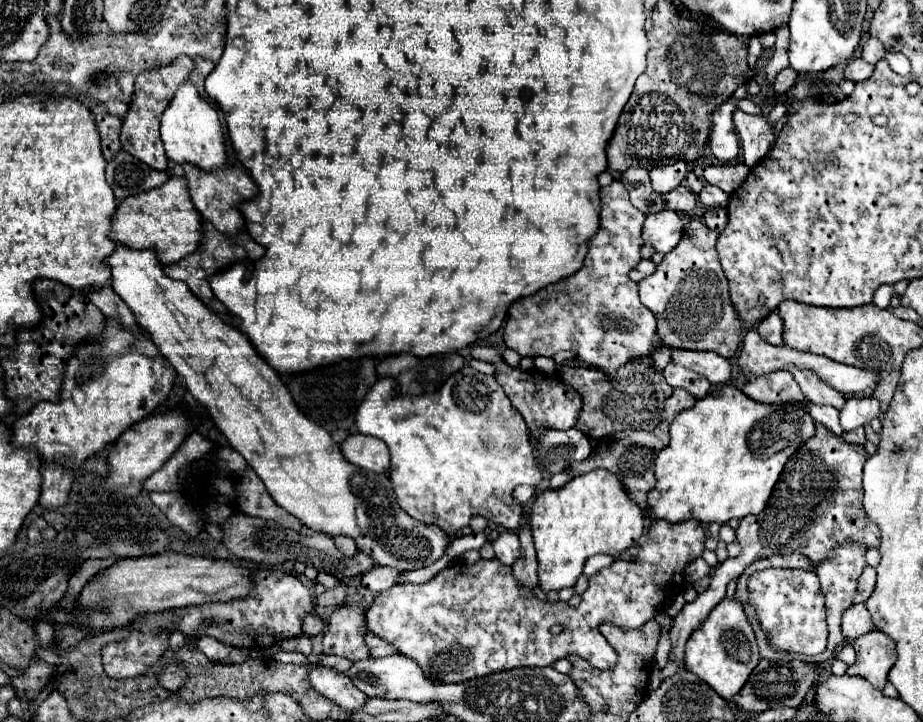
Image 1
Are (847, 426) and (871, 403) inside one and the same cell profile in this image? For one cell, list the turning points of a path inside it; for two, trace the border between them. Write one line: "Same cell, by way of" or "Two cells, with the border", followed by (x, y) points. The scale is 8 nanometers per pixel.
Same cell, by way of (873, 410)

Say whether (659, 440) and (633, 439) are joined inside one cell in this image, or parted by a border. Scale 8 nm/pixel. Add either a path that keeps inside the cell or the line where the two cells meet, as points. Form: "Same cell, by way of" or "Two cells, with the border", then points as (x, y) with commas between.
Same cell, by way of (646, 439)

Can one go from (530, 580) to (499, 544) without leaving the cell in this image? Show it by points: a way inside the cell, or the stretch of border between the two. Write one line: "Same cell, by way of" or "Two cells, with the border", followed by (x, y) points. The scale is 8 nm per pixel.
Two cells, with the border (512, 567), (516, 563), (516, 560), (521, 556), (521, 544), (518, 538), (517, 531)

